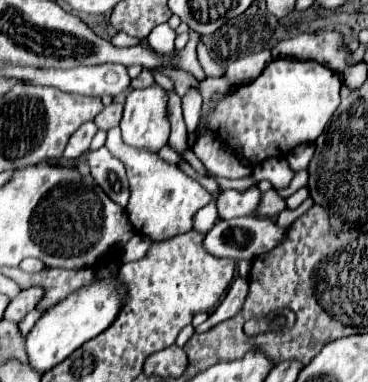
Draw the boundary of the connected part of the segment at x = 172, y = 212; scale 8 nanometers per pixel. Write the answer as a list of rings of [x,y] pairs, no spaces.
[[[120,127],[109,129],[105,145],[125,165],[126,175],[131,185],[131,199],[125,211],[131,225],[137,231],[145,233],[153,241],[167,241],[175,235],[193,229],[193,217],[201,207],[205,207],[211,201],[211,193],[207,193],[197,181],[187,177],[179,167],[163,161],[157,153],[147,153],[145,149],[133,149],[125,145],[121,138]]]

